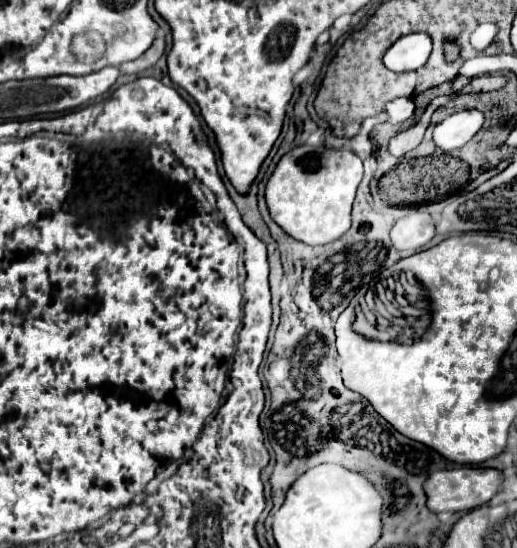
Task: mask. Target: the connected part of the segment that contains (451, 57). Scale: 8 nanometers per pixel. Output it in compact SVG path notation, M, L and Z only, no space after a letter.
M448 38L448 42L444 44L444 56L446 56L448 62L458 60L458 56L460 56L460 44L456 42L456 38Z

